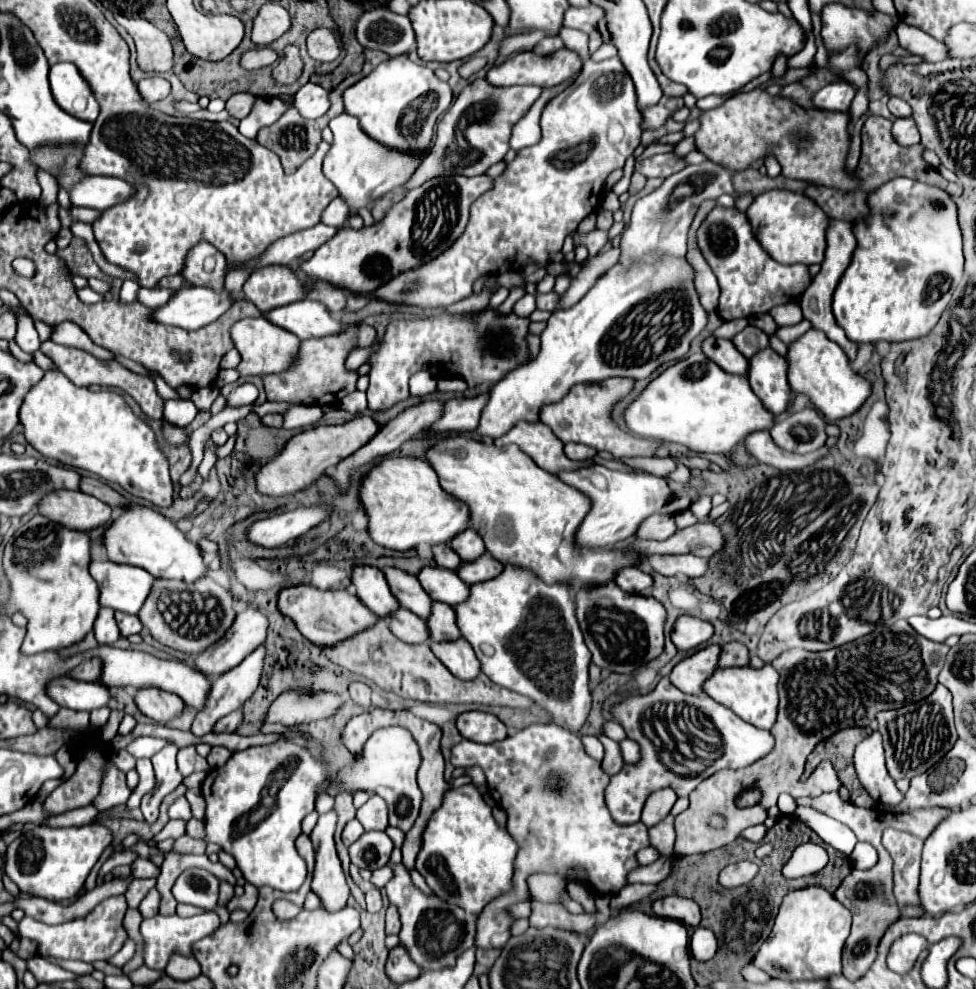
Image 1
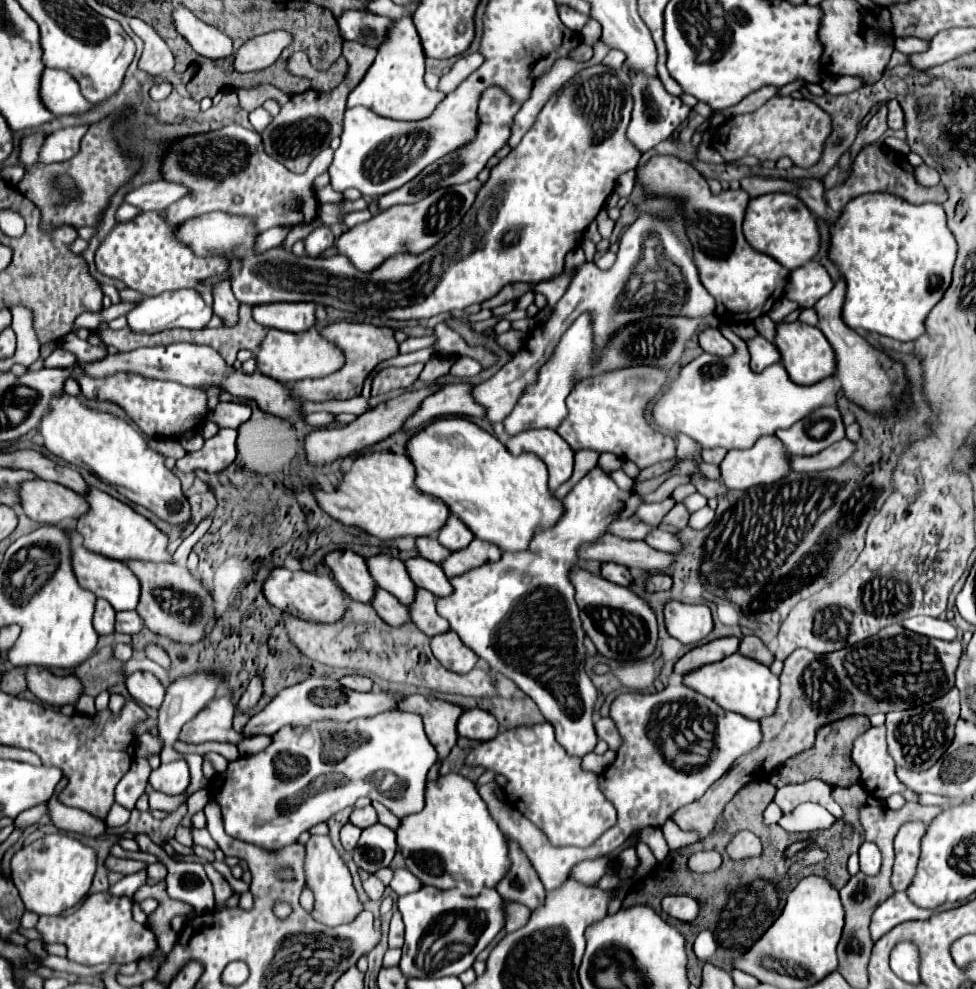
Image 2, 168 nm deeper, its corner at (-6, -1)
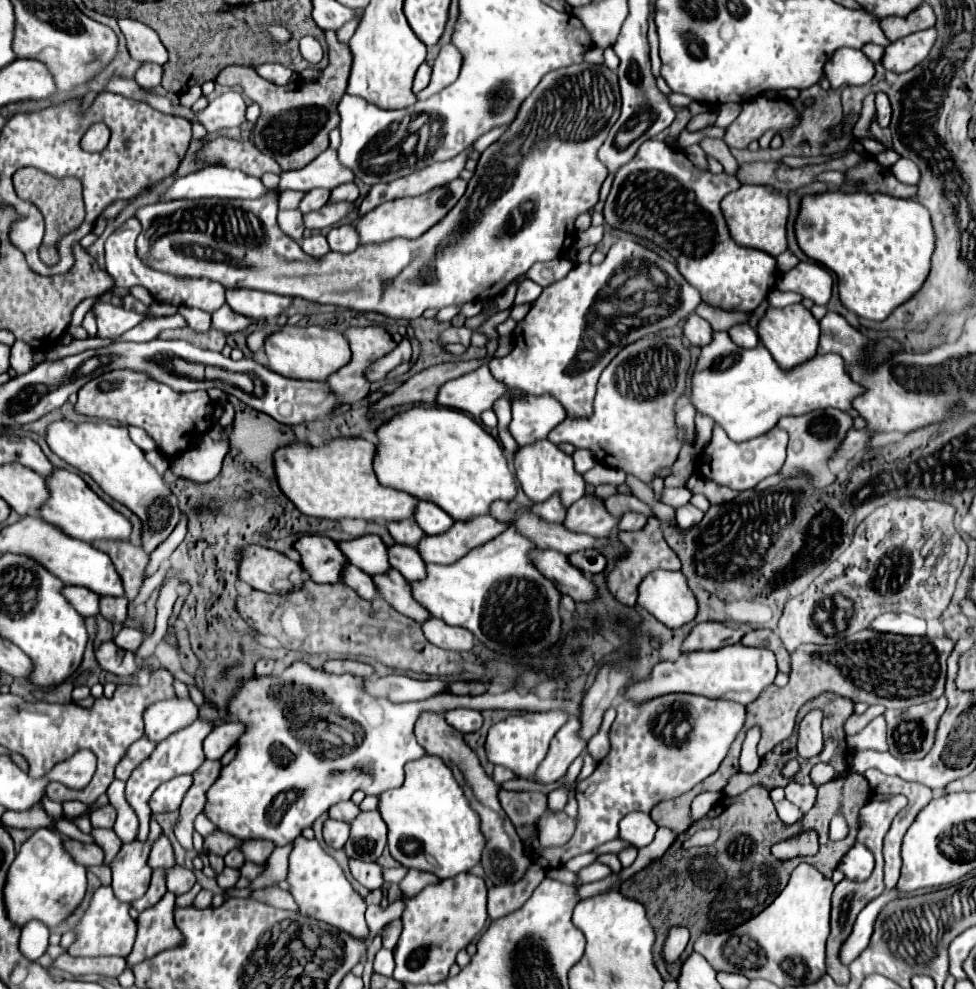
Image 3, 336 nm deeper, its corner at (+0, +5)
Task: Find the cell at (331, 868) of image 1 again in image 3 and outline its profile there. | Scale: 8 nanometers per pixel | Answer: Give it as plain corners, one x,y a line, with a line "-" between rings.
298,837
292,845
290,857
288,857
288,877
290,895
300,907
302,917
312,917
322,923
328,923
340,931
346,931
348,935
354,935
354,939
362,939
370,943
370,929
364,921
366,903
364,899
352,889
350,881
344,877
340,865
326,855
326,851
318,845
316,839
304,839

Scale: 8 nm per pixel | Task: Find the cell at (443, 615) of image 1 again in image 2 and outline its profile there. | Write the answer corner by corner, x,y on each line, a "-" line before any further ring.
424,589
416,591
416,605
410,609
410,613
412,623
420,627
420,631
428,637
436,637
440,633
450,631
450,623
436,611
436,597

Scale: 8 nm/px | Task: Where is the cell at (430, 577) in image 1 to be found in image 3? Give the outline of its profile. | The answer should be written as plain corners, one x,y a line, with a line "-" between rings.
398,543
388,547
388,561
390,561
390,567
398,569
408,581
420,581
426,577
424,561
414,547
398,545

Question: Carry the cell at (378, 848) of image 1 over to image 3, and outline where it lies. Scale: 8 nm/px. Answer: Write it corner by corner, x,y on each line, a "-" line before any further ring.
378,811
360,813
350,825
350,839
344,845
346,855
360,861
376,861
386,847
386,823

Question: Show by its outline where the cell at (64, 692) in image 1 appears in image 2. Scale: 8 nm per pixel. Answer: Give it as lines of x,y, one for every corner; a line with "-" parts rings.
28,667
26,673
28,689
44,703
62,707
62,705
76,705
80,695
84,693
84,685
78,677
66,675
58,677
42,667

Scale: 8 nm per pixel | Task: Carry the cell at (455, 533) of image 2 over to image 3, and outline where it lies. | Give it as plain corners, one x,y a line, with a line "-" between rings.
418,501
414,519
426,535
440,535
450,529
450,523
454,523
454,519
446,511
442,511
438,505
430,501

